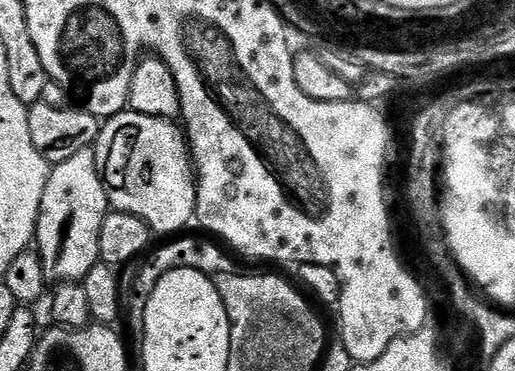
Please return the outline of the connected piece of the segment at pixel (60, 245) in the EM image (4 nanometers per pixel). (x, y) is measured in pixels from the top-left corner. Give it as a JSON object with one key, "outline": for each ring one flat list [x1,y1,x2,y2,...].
{"outline":[[95,148,78,151,78,155,70,155,70,159,51,166,44,182,34,238,48,282,83,282,90,267,100,260,98,239,109,212,108,191,96,162]]}

